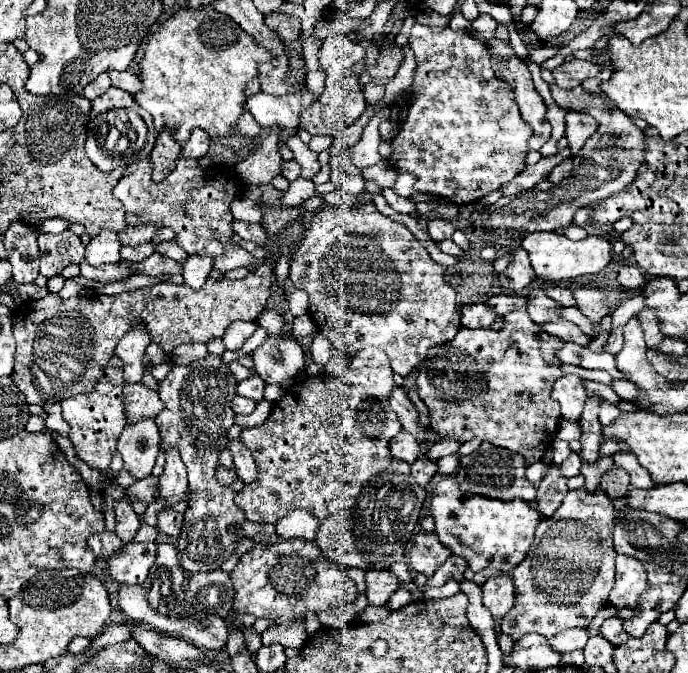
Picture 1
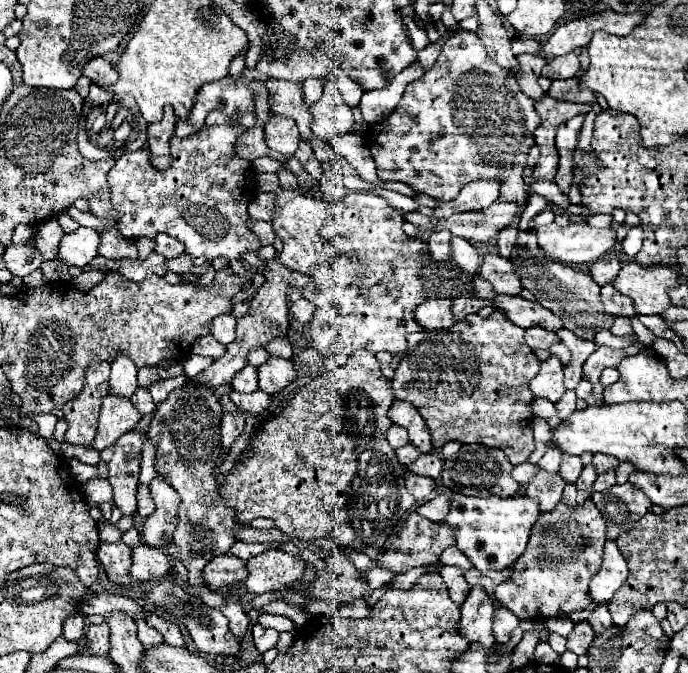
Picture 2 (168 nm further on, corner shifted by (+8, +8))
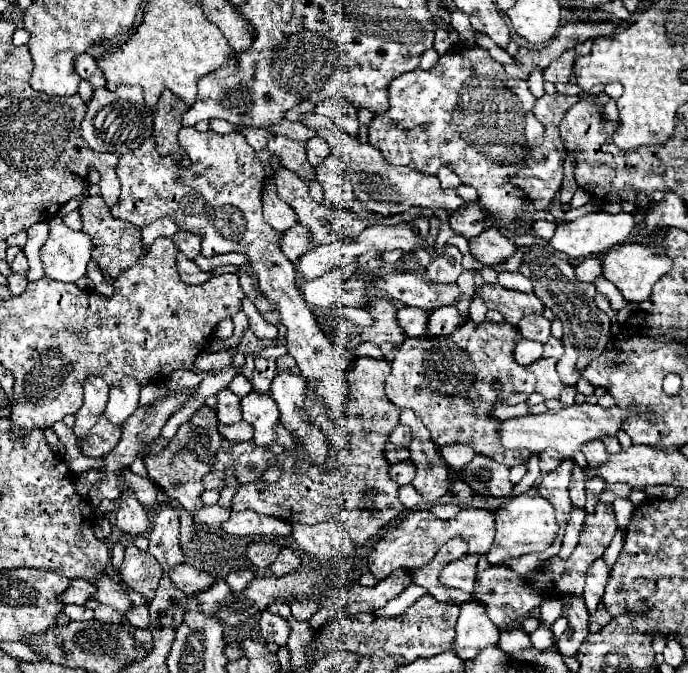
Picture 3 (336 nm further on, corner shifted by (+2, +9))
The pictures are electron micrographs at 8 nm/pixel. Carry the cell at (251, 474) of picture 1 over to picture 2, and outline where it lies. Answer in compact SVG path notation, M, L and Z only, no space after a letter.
M224 412L222 414L222 422L220 422L220 432L222 432L222 446L228 450L232 446L232 442L240 436L244 428L244 416L240 414L232 414L232 412Z

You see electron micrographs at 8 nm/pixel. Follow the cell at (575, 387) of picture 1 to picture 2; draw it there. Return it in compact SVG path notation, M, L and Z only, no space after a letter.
M550 354L544 362L540 362L540 370L530 380L530 392L534 392L536 398L546 398L550 402L556 402L564 392L564 380L562 380L562 364L560 358Z

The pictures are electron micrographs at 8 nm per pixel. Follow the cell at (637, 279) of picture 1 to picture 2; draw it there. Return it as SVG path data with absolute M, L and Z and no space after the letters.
M602 258L598 262L594 262L590 266L590 276L594 276L594 282L604 286L608 282L612 282L618 276L618 268L620 268L620 260L618 258Z

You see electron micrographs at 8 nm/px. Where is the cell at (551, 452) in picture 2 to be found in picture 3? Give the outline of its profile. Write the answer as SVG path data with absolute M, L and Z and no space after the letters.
M544 451L544 453L540 453L540 469L544 473L554 471L560 463L562 463L562 457L560 457L558 451Z

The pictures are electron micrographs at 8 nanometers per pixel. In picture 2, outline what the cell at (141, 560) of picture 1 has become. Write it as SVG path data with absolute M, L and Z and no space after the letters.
M140 544L132 550L132 568L130 574L144 582L144 580L156 580L156 578L164 578L172 574L172 564L168 560L168 556L158 550L158 548L150 548L146 544Z

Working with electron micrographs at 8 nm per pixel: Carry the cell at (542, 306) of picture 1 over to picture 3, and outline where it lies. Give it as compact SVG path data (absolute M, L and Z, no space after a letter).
M490 227L482 231L476 239L470 239L470 253L486 267L496 267L502 263L502 259L510 259L516 253L516 247L496 231L496 227Z

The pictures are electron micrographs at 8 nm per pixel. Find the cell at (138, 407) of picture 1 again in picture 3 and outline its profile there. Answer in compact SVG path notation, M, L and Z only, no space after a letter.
M106 415L98 419L92 431L82 439L82 453L88 457L104 457L108 455L120 441L122 425L112 425Z

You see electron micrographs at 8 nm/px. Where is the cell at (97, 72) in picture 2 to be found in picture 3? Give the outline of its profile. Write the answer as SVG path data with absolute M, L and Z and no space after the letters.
M86 53L80 55L80 57L76 57L74 69L76 69L76 73L78 73L82 79L90 81L94 87L104 87L104 85L106 85L106 77L104 77L104 73L102 73L102 69L98 67L98 63L96 63L94 57L90 57L90 55L86 55Z

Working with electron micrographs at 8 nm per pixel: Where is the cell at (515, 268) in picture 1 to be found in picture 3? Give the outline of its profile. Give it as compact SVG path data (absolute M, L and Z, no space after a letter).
M458 45L454 51L442 55L434 69L414 69L390 83L390 109L370 121L370 145L376 147L390 165L406 165L424 175L436 175L440 165L450 165L464 185L478 191L494 225L508 229L532 203L528 193L510 183L510 179L526 167L530 151L544 139L544 125L532 113L534 103L536 97L530 93L526 81L508 77L504 67L494 61L484 47Z

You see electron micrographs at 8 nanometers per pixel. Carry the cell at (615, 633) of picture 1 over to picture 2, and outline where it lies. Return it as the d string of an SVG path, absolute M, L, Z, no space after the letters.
M598 606L596 610L592 610L590 618L588 618L588 624L594 628L596 634L602 634L604 630L608 630L612 626L612 618L610 618L610 612L606 606Z

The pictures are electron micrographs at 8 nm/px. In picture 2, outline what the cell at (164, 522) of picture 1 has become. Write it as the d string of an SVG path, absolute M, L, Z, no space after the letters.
M140 484L138 486L138 514L140 516L150 516L154 512L154 502L148 494L148 486L146 484Z

